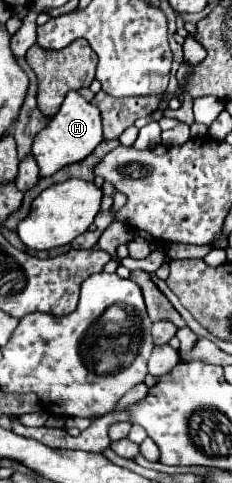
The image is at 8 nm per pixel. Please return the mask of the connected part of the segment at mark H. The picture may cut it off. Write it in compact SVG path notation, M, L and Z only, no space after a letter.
M69 92L61 110L47 122L45 130L41 130L33 140L33 156L39 164L41 176L53 176L63 166L73 162L81 162L87 158L97 144L103 142L103 128L101 128L101 114L99 108L87 102L79 92Z

